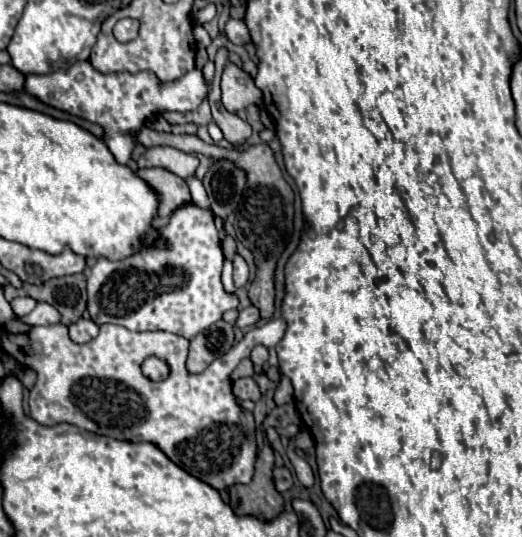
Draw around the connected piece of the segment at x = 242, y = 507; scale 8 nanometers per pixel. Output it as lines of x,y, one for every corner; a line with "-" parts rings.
264,434
264,446
258,452
256,468
250,484
234,484
230,492
230,506
236,514
246,516
252,514
260,520
272,520
284,506
282,496
276,492
272,482
272,466
274,452

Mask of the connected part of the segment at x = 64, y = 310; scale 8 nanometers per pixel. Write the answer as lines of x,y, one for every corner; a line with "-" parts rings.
72,274
62,278
52,278
44,284
32,286
24,284
18,290
18,296
30,296
36,302
46,302
62,314
62,324
70,326
82,318
86,310
86,276

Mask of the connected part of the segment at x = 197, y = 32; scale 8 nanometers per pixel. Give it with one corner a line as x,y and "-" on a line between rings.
194,24
193,34
196,41
196,46
201,48
207,48
212,42
212,38
208,36
208,32
202,28
202,25

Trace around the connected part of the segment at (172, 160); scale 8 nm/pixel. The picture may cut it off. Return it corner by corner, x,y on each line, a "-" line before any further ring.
154,146
154,148
148,148
146,154
138,160
138,166
140,168
162,166
180,178
188,178
188,176
194,176
198,168
198,158
194,154
186,154
172,146

